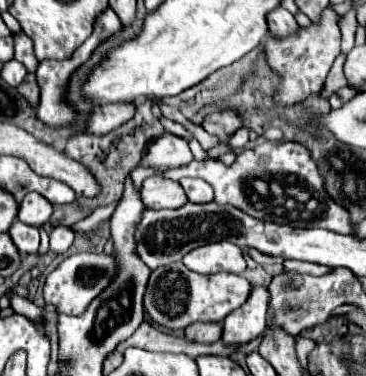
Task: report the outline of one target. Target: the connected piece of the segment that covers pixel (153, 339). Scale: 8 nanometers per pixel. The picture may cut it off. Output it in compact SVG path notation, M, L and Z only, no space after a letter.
M144 322L134 336L130 336L130 340L124 340L116 350L124 352L128 346L134 348L142 348L142 350L150 350L150 352L172 352L172 354L188 354L192 358L198 358L202 354L214 354L214 356L230 356L234 352L242 352L242 354L250 354L254 350L258 350L260 342L264 340L266 334L250 340L248 344L224 344L222 340L212 342L212 344L200 344L200 342L190 342L186 338L178 338L172 334L164 334L160 330L156 330L154 326L150 326L148 322Z

